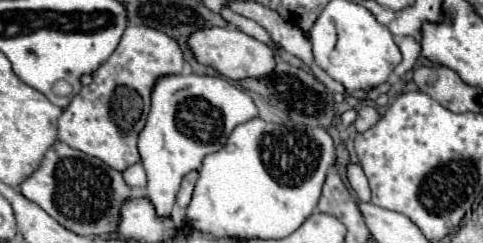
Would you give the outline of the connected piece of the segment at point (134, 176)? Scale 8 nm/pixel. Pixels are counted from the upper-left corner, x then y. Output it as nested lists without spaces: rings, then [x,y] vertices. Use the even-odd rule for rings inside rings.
[[[140,163],[132,165],[132,167],[126,169],[122,175],[124,175],[126,183],[128,183],[132,189],[140,189],[140,187],[146,185],[146,173],[144,173],[144,167],[142,167]]]

